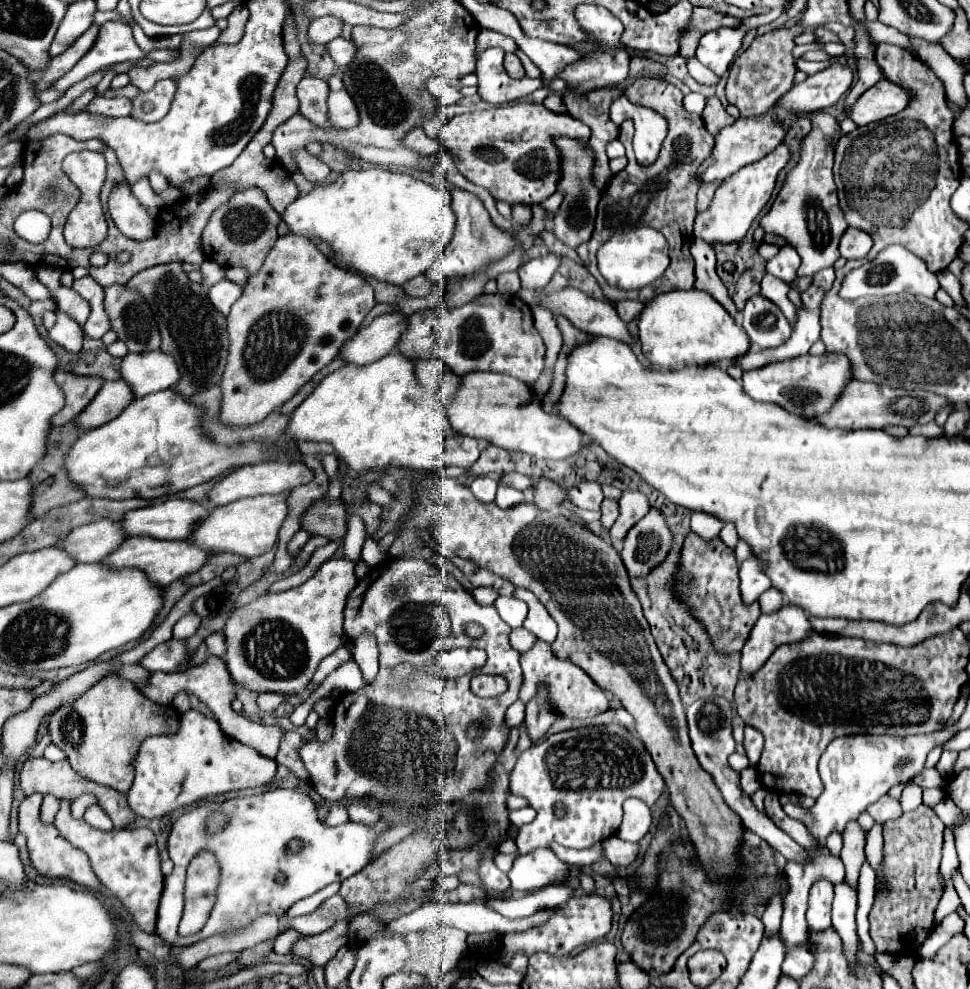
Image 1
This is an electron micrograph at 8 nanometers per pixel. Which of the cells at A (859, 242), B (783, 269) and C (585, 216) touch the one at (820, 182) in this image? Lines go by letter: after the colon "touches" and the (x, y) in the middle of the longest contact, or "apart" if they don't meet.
A: touches (839, 241)
B: touches (797, 254)
C: apart

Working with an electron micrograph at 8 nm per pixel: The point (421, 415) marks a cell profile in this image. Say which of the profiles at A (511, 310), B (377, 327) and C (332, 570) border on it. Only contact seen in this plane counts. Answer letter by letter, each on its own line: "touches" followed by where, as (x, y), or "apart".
A: touches (403, 354)
B: touches (370, 362)
C: apart

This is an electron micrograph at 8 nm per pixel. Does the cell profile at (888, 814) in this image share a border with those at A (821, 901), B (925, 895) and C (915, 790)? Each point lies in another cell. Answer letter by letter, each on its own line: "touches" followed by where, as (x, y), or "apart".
A: apart
B: touches (894, 820)
C: touches (901, 805)

